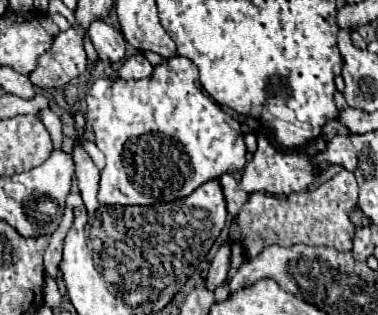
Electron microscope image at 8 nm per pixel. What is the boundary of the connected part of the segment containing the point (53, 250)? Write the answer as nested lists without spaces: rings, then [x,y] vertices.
[[[65,208],[63,220],[61,220],[59,228],[51,234],[51,242],[49,242],[47,250],[45,250],[45,272],[47,272],[47,276],[51,276],[51,278],[57,278],[59,264],[61,264],[63,240],[65,240],[67,230],[71,228],[71,224],[73,224],[73,210],[71,210],[71,208]]]

